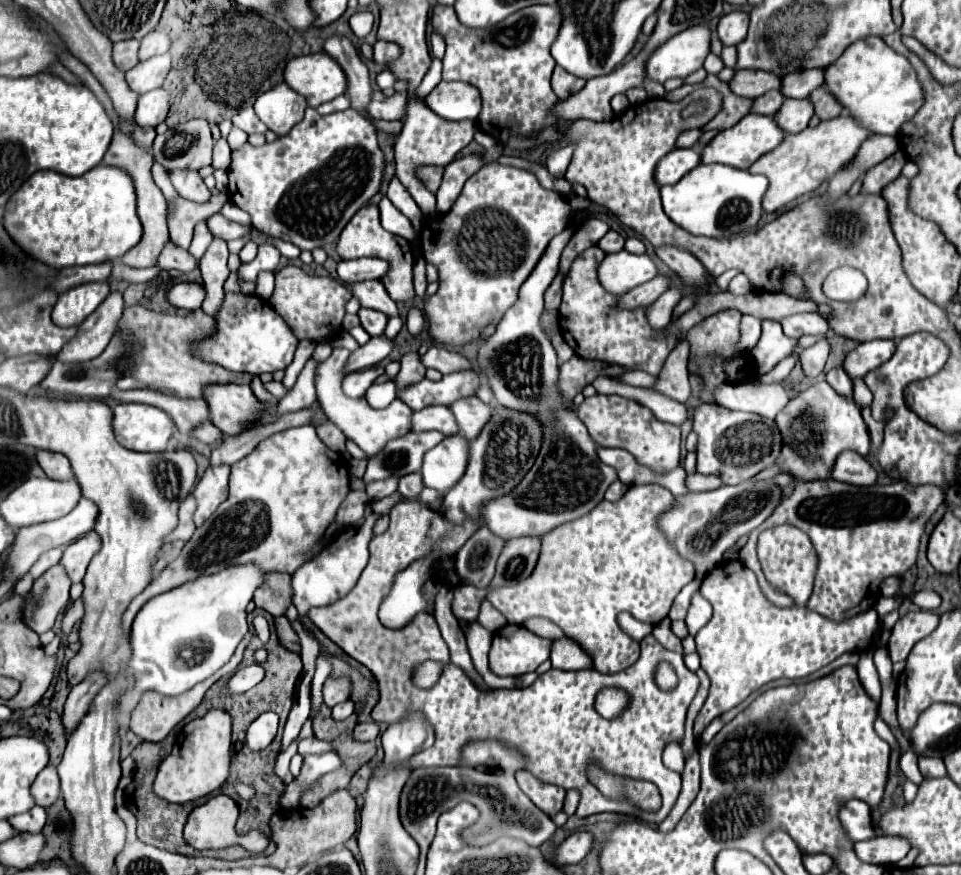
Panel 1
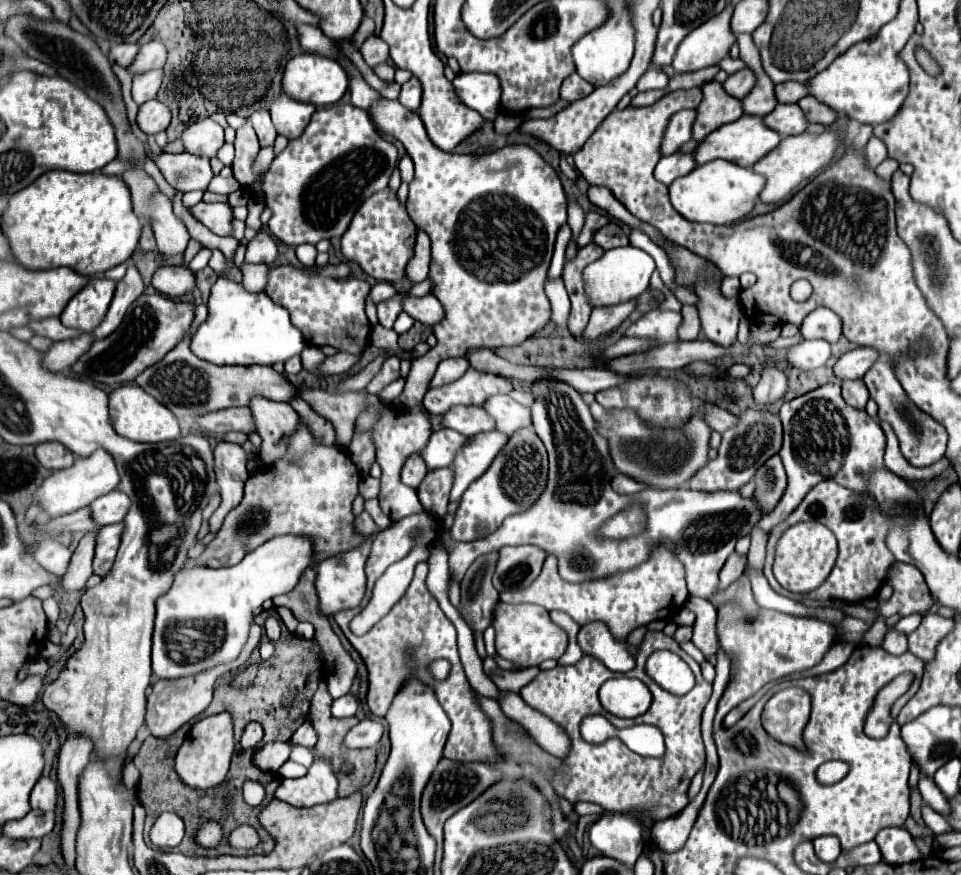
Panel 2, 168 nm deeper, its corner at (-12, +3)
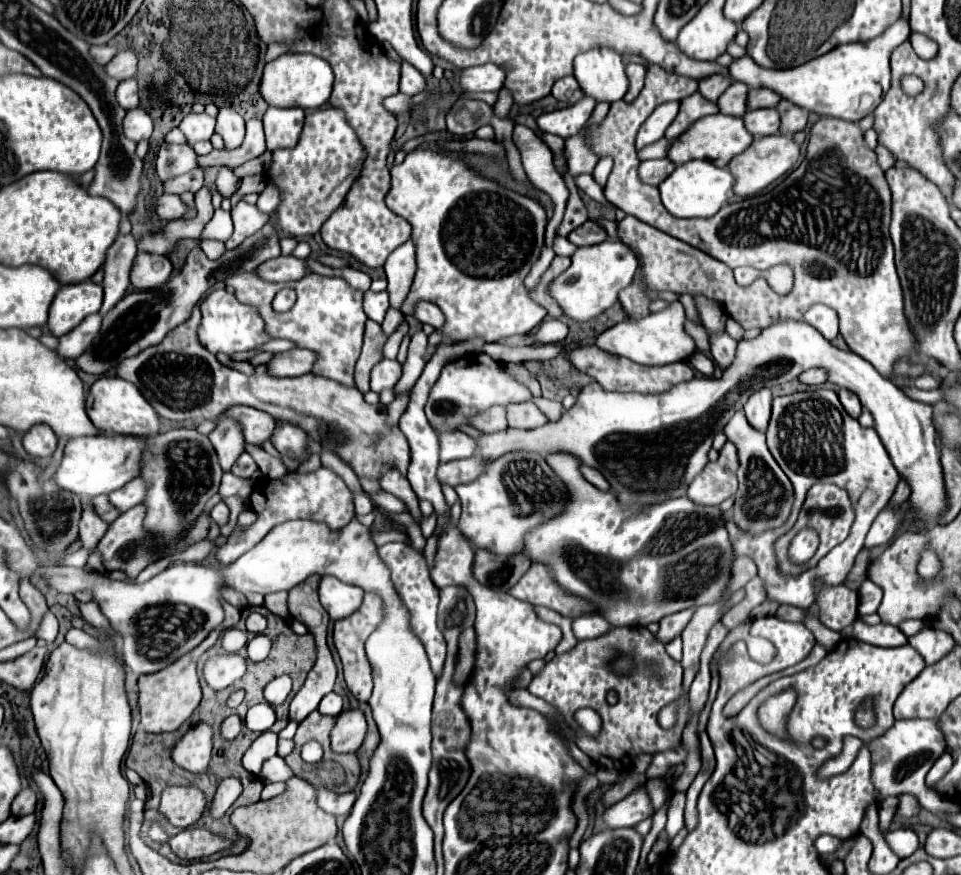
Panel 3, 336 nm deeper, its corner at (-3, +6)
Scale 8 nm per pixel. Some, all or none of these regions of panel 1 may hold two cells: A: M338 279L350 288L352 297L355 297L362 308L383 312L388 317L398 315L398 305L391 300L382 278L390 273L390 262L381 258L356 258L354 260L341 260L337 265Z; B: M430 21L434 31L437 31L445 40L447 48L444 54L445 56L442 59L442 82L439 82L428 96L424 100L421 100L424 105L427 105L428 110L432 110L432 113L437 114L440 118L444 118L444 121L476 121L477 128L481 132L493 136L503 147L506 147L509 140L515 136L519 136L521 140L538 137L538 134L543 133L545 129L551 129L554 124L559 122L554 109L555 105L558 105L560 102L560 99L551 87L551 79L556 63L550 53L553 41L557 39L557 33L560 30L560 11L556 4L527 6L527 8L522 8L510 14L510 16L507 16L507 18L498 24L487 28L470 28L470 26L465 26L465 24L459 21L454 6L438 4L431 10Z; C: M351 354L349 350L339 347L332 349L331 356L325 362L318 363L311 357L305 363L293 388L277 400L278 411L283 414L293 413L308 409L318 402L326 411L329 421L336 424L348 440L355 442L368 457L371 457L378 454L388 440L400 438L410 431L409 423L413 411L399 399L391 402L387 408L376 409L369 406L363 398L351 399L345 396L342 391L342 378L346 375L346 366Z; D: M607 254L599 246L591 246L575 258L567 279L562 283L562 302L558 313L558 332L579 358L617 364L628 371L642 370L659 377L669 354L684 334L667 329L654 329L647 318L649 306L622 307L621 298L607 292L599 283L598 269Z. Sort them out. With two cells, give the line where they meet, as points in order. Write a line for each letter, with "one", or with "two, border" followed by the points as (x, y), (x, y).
A: two, border (381, 281), (362, 279), (352, 281), (348, 285)
B: two, border (442, 81), (465, 81), (472, 84), (478, 90), (481, 106), (476, 120)
C: two, border (318, 363), (314, 374), (314, 388), (317, 401)
D: one

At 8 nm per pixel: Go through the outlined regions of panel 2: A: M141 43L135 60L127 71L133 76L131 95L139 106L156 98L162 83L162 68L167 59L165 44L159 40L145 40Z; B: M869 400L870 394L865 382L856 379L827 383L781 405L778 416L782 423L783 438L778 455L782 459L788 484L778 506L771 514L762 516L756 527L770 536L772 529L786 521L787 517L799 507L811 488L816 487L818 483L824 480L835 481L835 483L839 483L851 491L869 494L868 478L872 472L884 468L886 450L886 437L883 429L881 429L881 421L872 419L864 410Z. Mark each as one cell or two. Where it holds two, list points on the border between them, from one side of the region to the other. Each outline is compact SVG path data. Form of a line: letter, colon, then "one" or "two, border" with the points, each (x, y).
A: two, border (161, 68), (139, 72), (133, 76)
B: two, border (840, 382), (842, 398), (854, 408), (863, 410)

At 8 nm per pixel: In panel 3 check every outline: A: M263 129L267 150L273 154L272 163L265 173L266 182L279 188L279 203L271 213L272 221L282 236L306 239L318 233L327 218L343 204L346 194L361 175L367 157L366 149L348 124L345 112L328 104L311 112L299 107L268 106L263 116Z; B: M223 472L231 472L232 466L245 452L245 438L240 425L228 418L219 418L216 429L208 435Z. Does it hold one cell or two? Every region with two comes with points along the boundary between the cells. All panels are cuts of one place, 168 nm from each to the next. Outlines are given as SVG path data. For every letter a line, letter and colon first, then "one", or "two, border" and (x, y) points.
A: two, border (306, 112), (297, 142), (292, 147), (280, 147), (272, 151)
B: one

